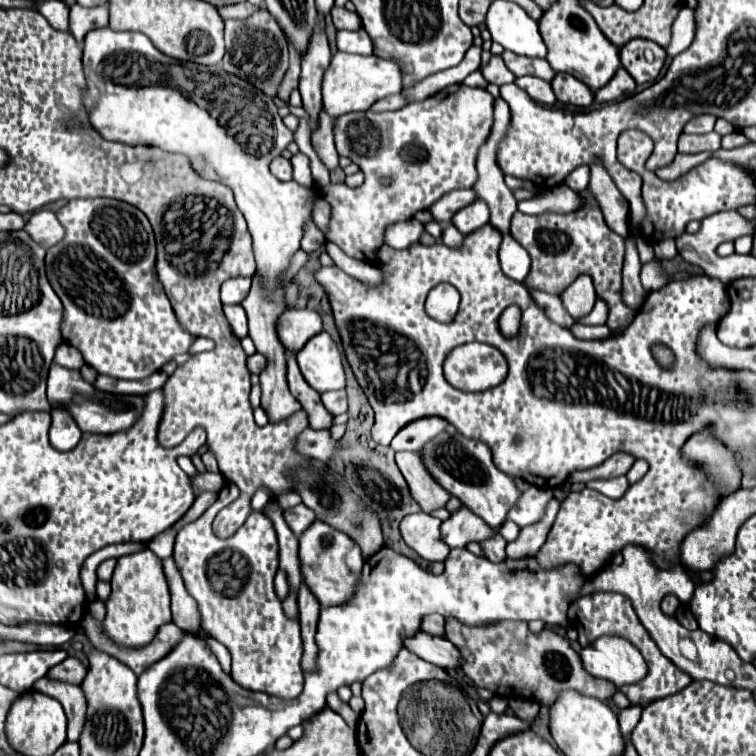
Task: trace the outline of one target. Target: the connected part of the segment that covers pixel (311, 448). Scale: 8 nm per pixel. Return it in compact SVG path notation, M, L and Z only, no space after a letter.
M305 428L297 438L295 438L295 450L303 456L309 458L319 458L321 462L329 464L331 462L331 454L337 448L337 440L331 440L329 430L311 430Z

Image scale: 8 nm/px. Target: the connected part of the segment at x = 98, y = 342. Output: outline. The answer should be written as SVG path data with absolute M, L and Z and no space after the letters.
M89 198L89 200L69 200L61 210L57 210L57 218L65 228L65 236L63 236L63 242L57 242L55 246L51 246L47 250L47 254L45 254L45 272L47 272L49 284L53 286L55 294L63 302L63 322L61 322L63 340L67 344L71 344L73 348L77 348L77 344L79 344L77 350L83 354L85 364L93 366L99 374L105 374L105 376L111 376L111 378L141 380L141 378L147 378L153 372L157 372L175 354L185 354L189 350L189 346L193 344L195 336L185 334L185 330L179 326L179 322L177 322L177 318L175 318L175 314L171 310L171 304L169 304L169 300L167 300L167 296L163 292L163 286L157 280L157 274L155 274L155 236L153 236L153 230L151 230L151 224L149 224L147 216L141 210L137 210L135 206L119 202L119 200Z

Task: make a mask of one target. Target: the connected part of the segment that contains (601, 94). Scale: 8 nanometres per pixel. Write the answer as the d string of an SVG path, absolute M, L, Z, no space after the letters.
M619 68L615 72L615 76L595 92L595 102L599 104L607 104L607 102L615 102L619 98L631 96L635 92L635 80L629 76L629 72L625 68Z

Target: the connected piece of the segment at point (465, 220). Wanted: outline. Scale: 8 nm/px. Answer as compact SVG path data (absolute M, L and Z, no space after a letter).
M485 200L471 202L469 206L465 206L463 210L459 210L453 218L453 224L457 226L457 230L461 234L469 234L481 226L485 226L489 222L489 206Z

